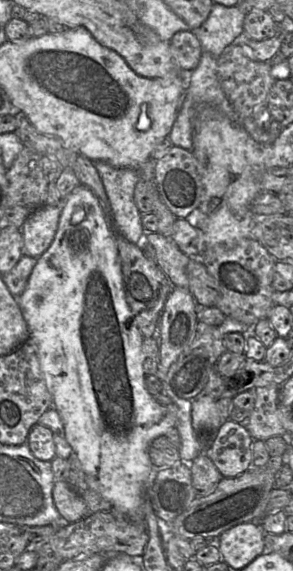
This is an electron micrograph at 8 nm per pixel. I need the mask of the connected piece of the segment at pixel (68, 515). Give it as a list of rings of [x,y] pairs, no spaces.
[[[56,481],[53,488],[53,501],[65,522],[74,523],[89,513],[84,500],[70,487],[67,481]]]

